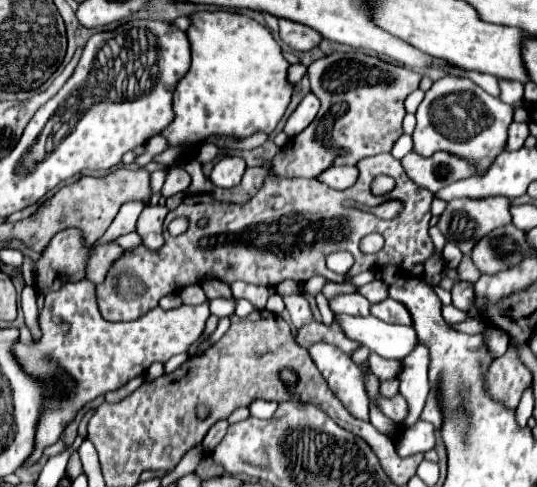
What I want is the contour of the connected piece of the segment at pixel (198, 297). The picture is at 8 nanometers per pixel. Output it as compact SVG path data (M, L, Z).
M190 286L190 288L184 288L184 292L180 294L182 302L184 304L204 304L206 302L206 294L200 286Z

